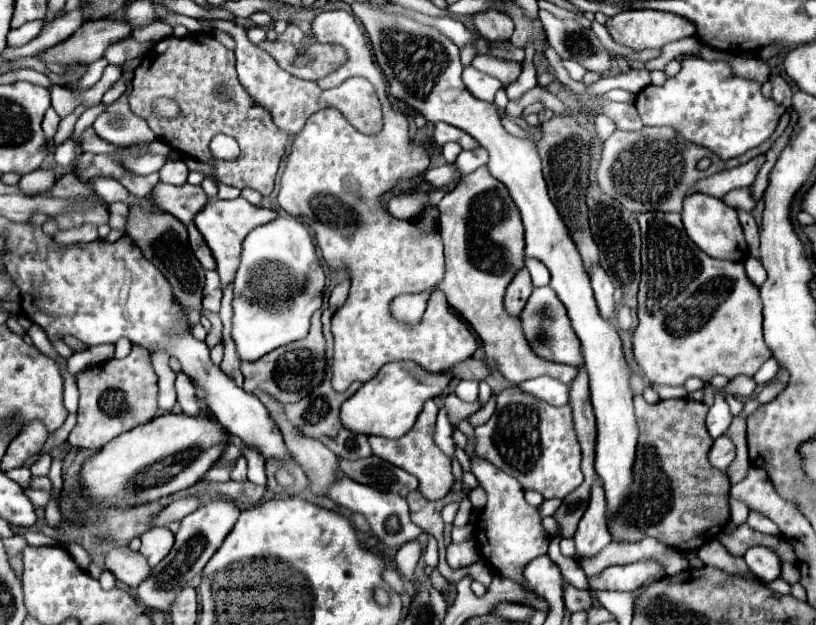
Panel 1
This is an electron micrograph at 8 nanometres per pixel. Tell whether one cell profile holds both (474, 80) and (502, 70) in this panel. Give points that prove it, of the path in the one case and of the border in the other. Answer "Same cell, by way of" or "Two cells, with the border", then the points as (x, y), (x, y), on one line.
Two cells, with the border (471, 66), (474, 67), (474, 69), (477, 69), (482, 73), (491, 75), (492, 77), (498, 79), (498, 81), (501, 81), (503, 88)

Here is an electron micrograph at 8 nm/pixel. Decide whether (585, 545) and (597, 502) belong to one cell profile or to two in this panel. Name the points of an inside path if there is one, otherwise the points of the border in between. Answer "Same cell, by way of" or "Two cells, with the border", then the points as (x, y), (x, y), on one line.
Same cell, by way of (590, 524)

